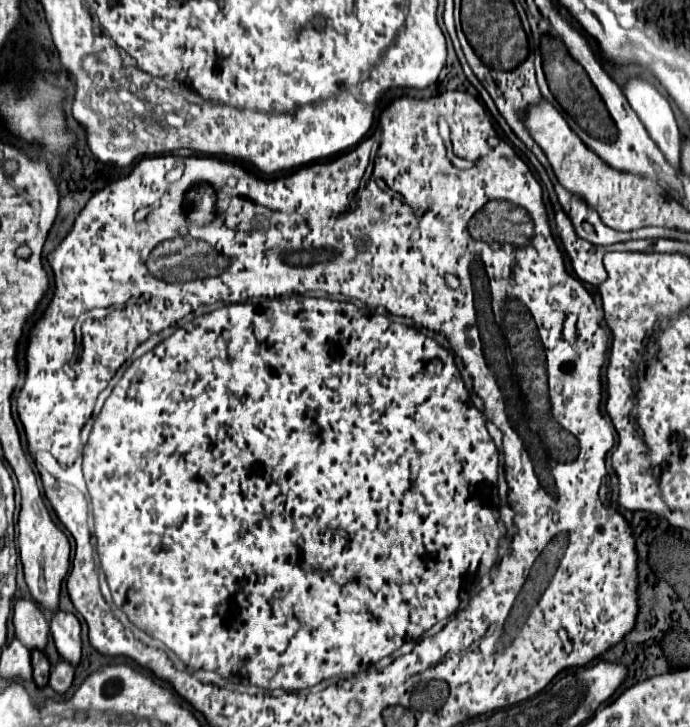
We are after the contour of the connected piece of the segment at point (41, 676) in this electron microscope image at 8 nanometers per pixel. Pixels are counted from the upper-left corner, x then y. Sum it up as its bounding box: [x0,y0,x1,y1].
[31,650,49,686]

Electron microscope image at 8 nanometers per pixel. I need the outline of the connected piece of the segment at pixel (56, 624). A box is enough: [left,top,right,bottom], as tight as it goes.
[51,610,81,666]

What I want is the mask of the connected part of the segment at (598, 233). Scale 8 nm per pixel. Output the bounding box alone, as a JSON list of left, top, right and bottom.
[551,176,631,246]

